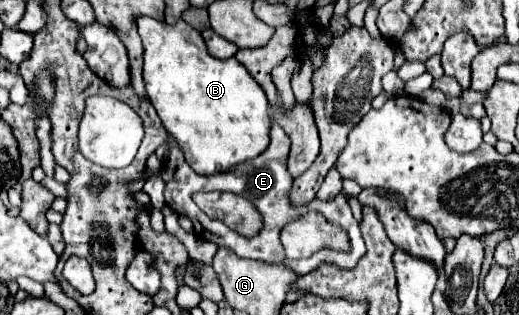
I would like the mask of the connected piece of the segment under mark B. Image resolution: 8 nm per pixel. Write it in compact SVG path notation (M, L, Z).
M138 17L138 33L144 43L144 83L146 95L154 105L158 117L162 119L164 129L176 139L186 161L192 165L196 173L212 175L218 171L226 171L232 165L258 157L268 147L268 101L264 91L252 81L252 75L240 65L240 61L232 59L214 59L208 55L202 35L192 29L184 19L176 25L168 25L166 21L156 21L154 17Z

